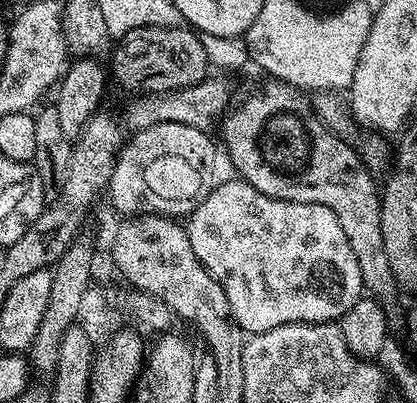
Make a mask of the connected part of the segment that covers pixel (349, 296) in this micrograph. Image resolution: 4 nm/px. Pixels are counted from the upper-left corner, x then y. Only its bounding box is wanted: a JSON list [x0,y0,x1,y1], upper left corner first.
[187,177,363,336]

